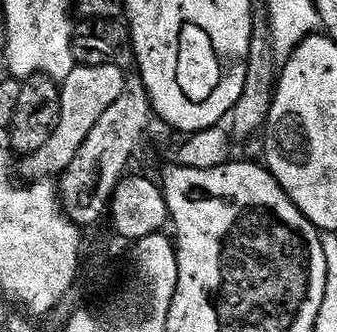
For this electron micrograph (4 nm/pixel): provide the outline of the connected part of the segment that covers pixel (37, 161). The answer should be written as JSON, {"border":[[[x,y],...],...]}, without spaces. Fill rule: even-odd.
{"border":[[[76,65],[69,73],[69,77],[62,80],[59,97],[59,122],[51,132],[47,143],[36,148],[26,156],[23,171],[32,180],[38,181],[48,177],[55,177],[62,173],[73,161],[74,155],[80,149],[85,137],[101,113],[112,105],[122,91],[124,68],[113,65]]]}

